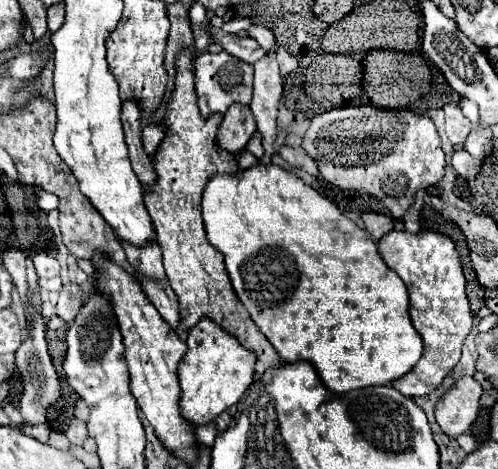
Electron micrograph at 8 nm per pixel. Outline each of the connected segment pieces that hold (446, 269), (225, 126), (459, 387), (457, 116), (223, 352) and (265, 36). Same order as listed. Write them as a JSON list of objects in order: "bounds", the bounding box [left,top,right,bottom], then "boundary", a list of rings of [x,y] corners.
[{"bounds":[379,230,473,398],"boundary":[[[391,230],[379,242],[379,254],[385,264],[397,272],[409,290],[409,316],[415,330],[423,338],[423,358],[403,378],[393,382],[393,388],[409,398],[425,396],[433,392],[443,378],[455,368],[461,358],[461,346],[465,336],[471,332],[473,314],[465,294],[465,276],[461,258],[449,236],[421,230],[411,234],[407,230]]]},{"bounds":[217,104,255,152],"boundary":[[[231,104],[225,112],[225,120],[217,134],[217,144],[229,152],[239,152],[245,148],[249,138],[255,132],[255,118],[249,106],[245,104]]]},{"bounds":[435,376,481,438],"boundary":[[[465,376],[445,392],[435,406],[435,418],[441,430],[453,438],[467,432],[479,414],[481,384],[473,376]]]},{"bounds":[443,104,471,146],"boundary":[[[445,104],[443,110],[445,110],[445,132],[451,140],[451,144],[455,144],[455,146],[463,144],[465,136],[471,130],[469,120],[463,116],[463,112],[457,104]]]},{"bounds":[179,320,255,426],"boundary":[[[201,320],[193,332],[187,332],[187,354],[179,366],[181,382],[181,414],[195,426],[213,422],[223,410],[237,404],[243,392],[253,382],[255,356],[245,352],[233,336],[221,332],[213,320]]]},{"bounds":[247,24,275,53],"boundary":[[[253,24],[248,29],[247,33],[249,37],[259,42],[259,45],[265,50],[266,53],[269,53],[273,44],[275,44],[273,32],[271,32],[271,28],[267,28],[267,26]]]}]

